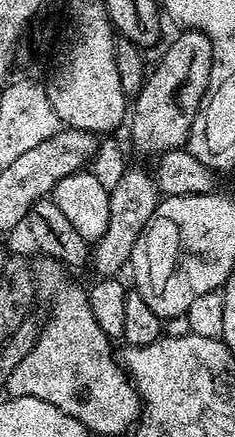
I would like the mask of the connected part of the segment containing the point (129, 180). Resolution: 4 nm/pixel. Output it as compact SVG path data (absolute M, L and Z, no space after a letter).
M126 169L121 180L110 191L109 225L103 237L94 243L91 252L91 266L99 271L97 273L102 277L112 277L120 273L122 267L124 269L128 265L138 236L161 201L159 187L148 171L145 173L141 170Z

